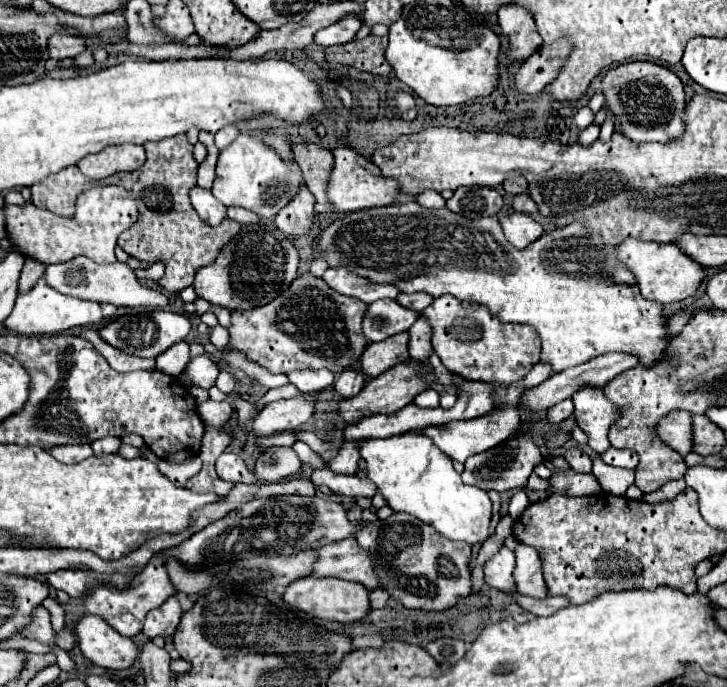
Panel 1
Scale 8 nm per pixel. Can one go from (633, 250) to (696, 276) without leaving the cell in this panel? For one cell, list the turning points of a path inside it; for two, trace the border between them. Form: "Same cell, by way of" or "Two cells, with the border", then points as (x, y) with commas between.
Same cell, by way of (659, 279)

